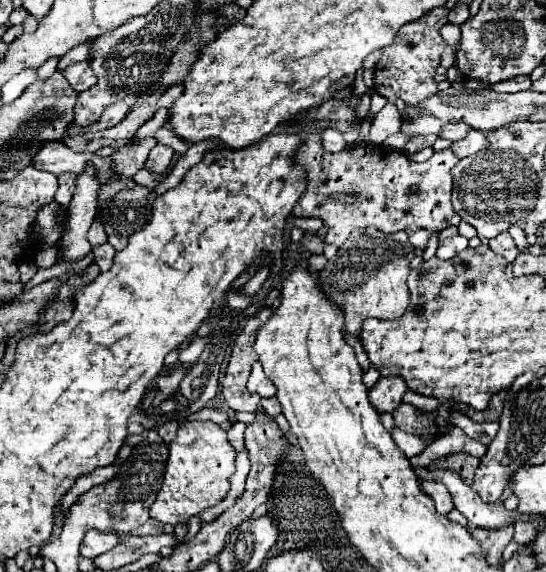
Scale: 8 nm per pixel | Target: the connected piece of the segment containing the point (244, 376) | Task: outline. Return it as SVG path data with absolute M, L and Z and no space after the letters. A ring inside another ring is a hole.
M257 317L249 318L245 323L243 332L233 344L231 360L227 366L221 386L221 392L227 406L231 410L245 410L255 412L259 408L259 394L251 394L247 389L247 381L251 373L251 364L257 360L257 354L253 350L253 342L258 329L262 326Z

